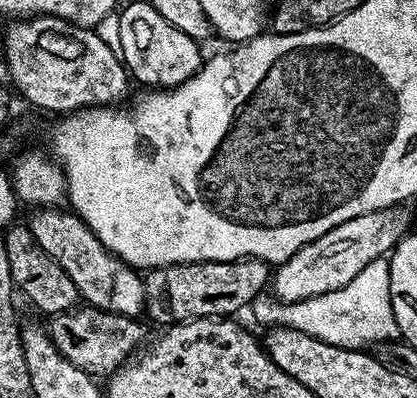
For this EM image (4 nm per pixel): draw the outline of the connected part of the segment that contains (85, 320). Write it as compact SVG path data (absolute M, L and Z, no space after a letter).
M80 305L63 315L51 316L49 323L52 324L47 324L46 330L58 353L62 353L62 357L66 357L70 365L78 365L78 369L93 377L111 377L119 367L131 360L145 342L144 327L140 322L139 318L130 315L119 315L100 311L97 307Z

